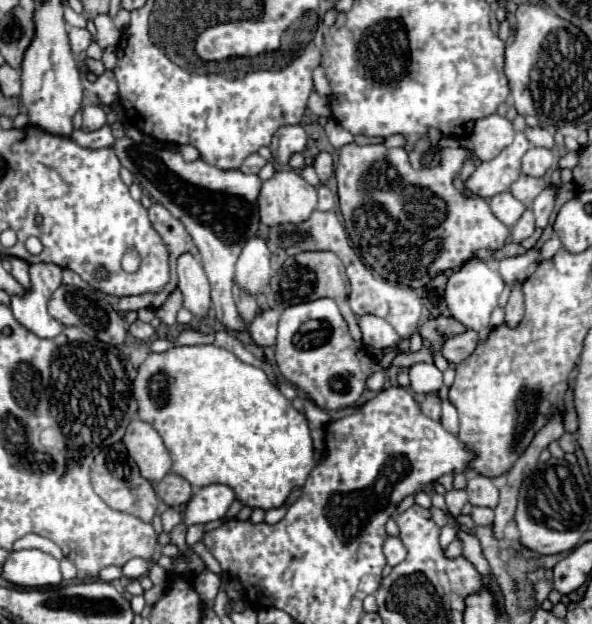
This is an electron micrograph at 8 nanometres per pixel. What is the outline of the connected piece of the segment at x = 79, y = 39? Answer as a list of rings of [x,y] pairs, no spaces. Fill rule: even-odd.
[[[71,29],[69,31],[69,41],[71,41],[71,51],[75,55],[79,55],[91,45],[93,37],[91,37],[91,33],[87,29]]]

